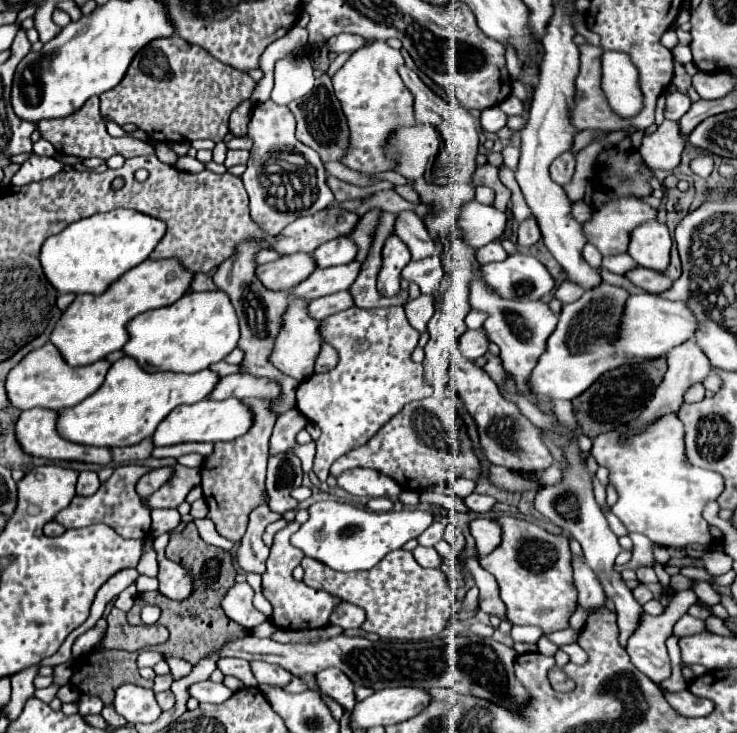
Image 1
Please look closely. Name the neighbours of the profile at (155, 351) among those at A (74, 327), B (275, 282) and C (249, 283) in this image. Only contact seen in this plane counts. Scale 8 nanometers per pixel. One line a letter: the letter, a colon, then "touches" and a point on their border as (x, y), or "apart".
A: touches (148, 310)
B: apart
C: touches (234, 311)

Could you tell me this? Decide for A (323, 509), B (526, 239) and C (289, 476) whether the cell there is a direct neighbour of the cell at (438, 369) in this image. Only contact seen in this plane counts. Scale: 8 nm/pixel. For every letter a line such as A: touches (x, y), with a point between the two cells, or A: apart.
A: apart
B: apart
C: apart

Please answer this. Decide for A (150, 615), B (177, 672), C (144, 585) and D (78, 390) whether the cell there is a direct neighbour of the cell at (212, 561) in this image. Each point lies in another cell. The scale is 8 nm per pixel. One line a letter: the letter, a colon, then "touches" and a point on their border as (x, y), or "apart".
A: touches (150, 604)
B: touches (181, 658)
C: touches (147, 591)
D: apart

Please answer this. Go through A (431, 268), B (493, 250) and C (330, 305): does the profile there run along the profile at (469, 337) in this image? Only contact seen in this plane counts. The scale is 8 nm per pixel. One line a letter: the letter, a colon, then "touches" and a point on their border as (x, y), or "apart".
A: apart
B: apart
C: apart

